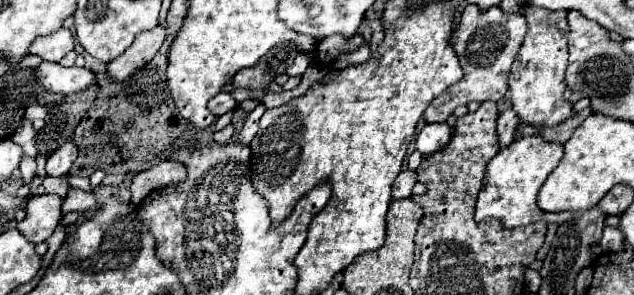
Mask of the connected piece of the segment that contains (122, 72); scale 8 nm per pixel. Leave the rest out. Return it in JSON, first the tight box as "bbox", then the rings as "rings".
{"bbox":[107,27,165,83],"rings":[[[155,27],[155,31],[145,31],[143,35],[139,35],[139,39],[135,39],[135,43],[119,59],[109,63],[107,75],[113,81],[123,83],[127,77],[139,71],[139,67],[145,67],[155,57],[163,41],[165,41],[163,27]]]}

